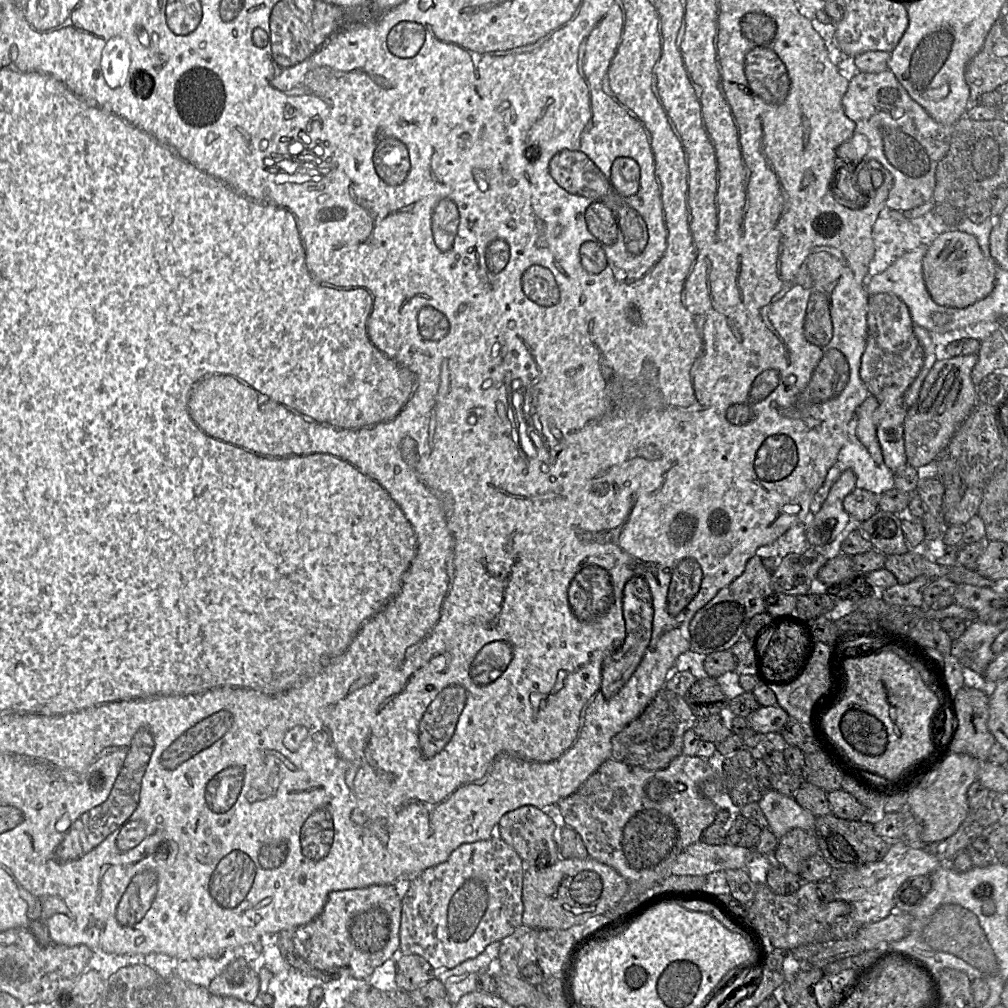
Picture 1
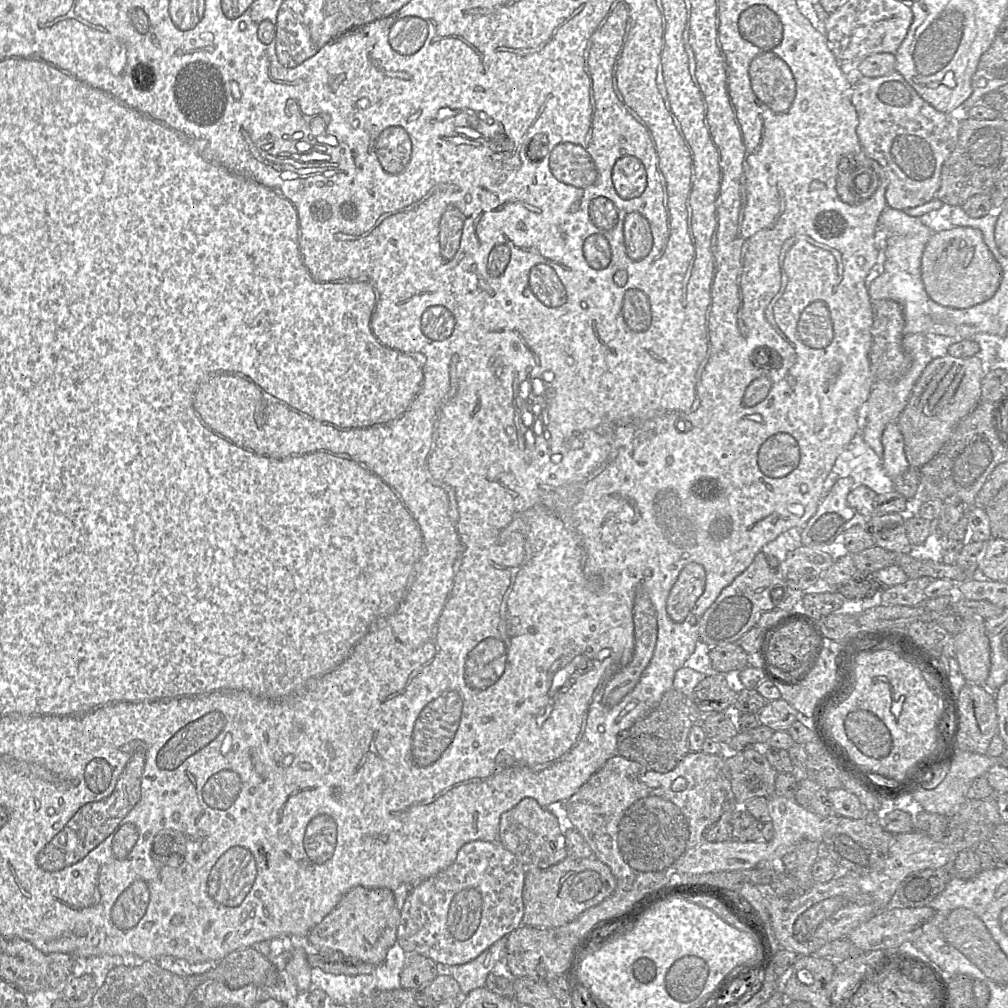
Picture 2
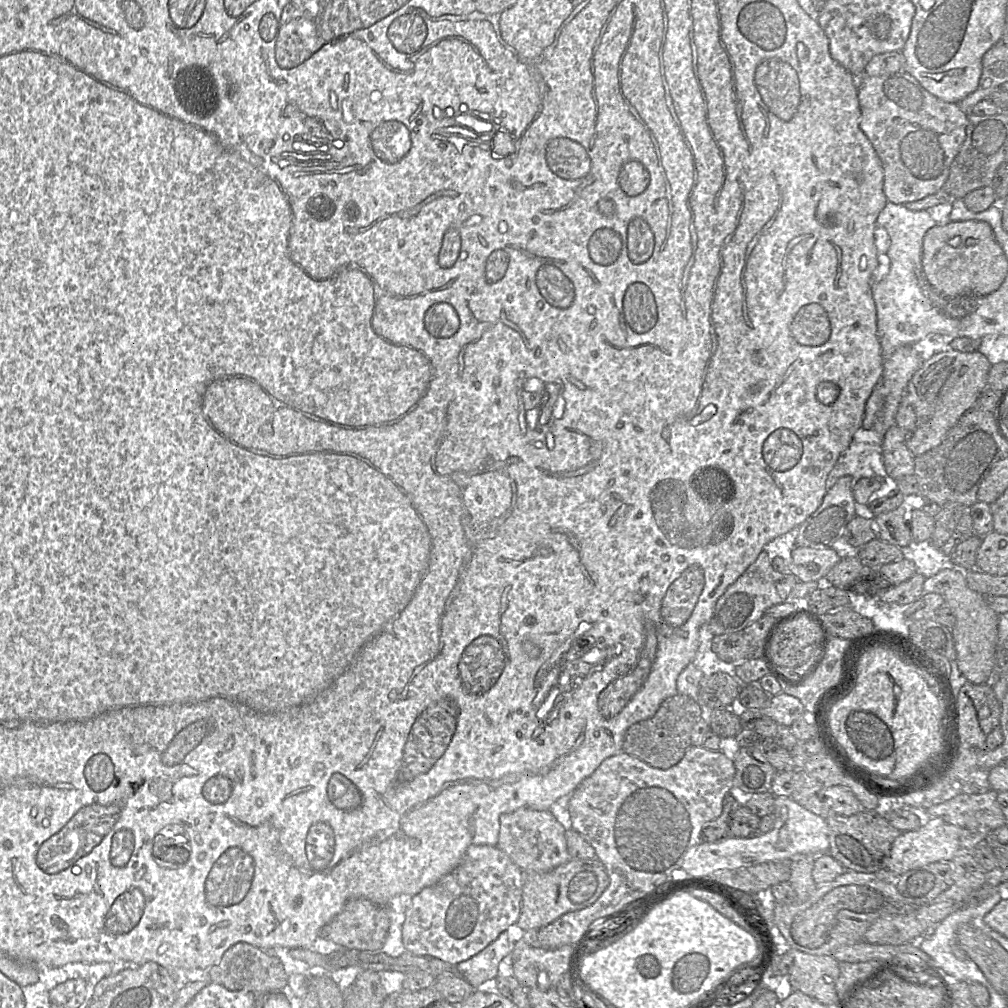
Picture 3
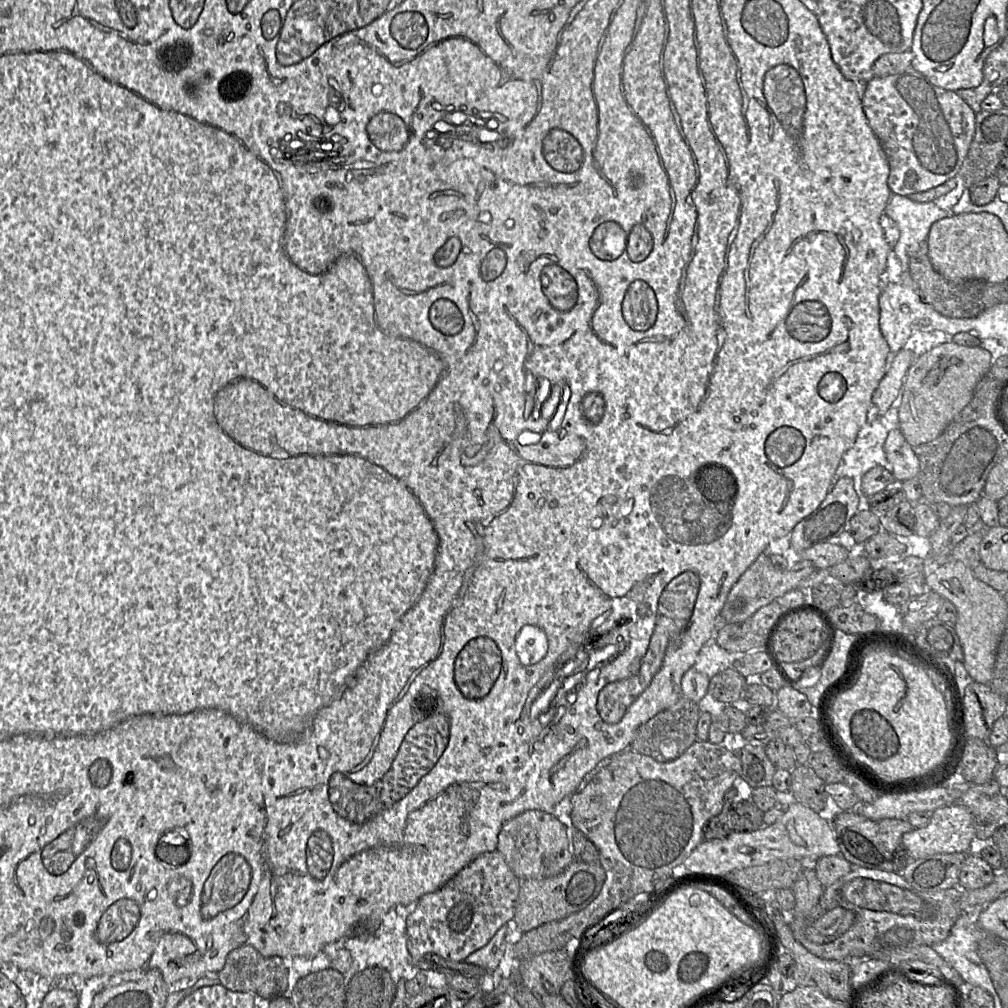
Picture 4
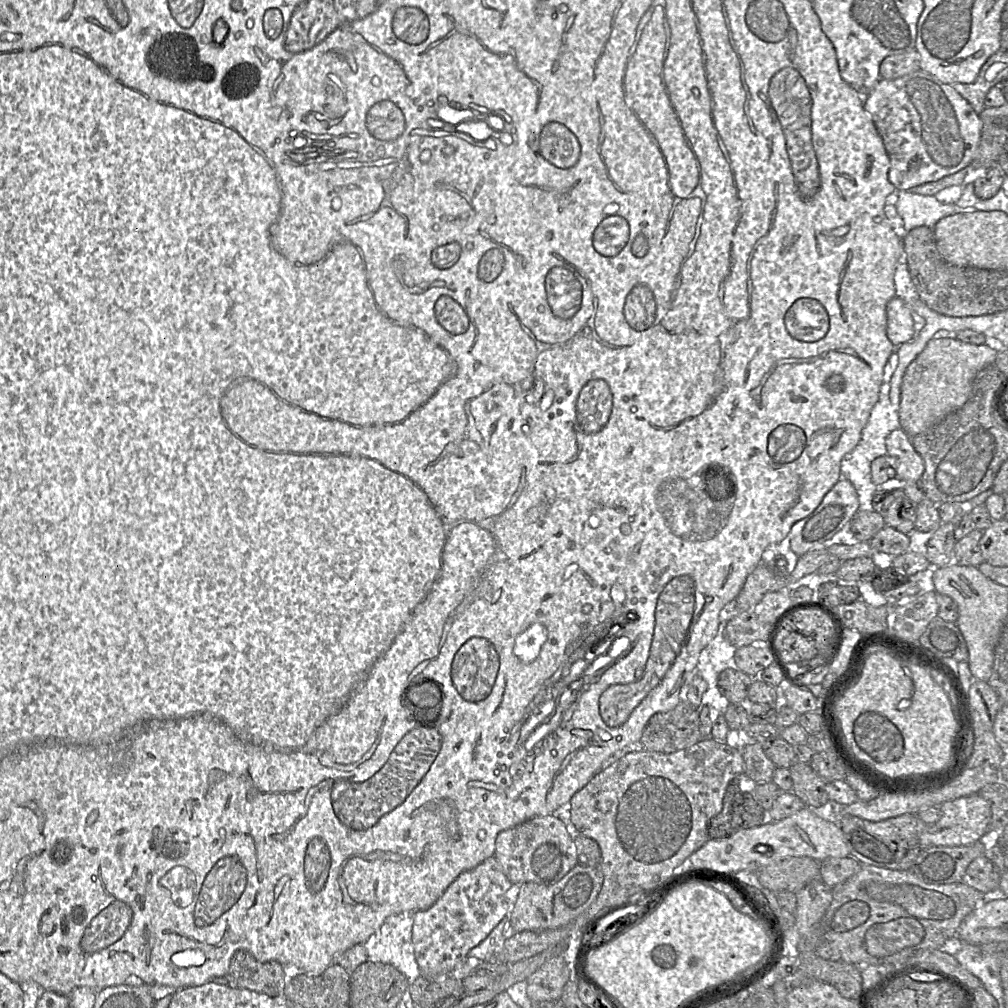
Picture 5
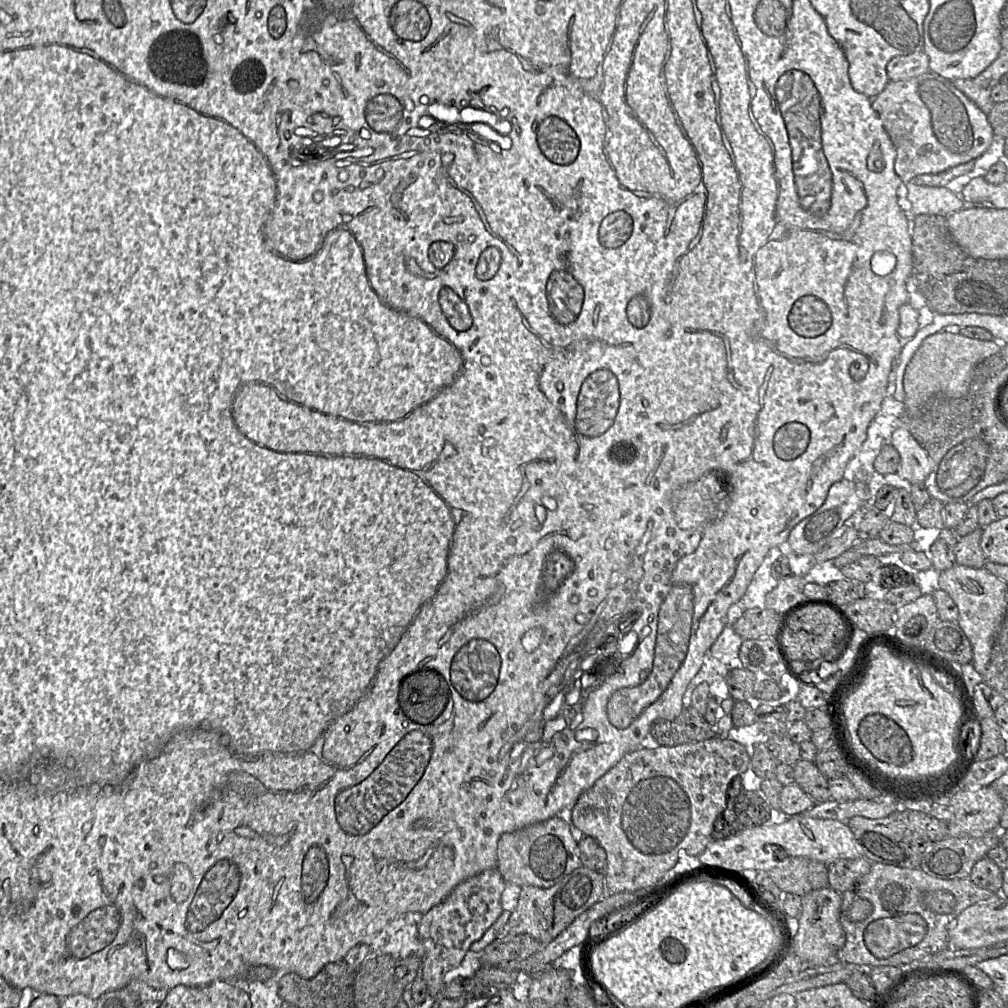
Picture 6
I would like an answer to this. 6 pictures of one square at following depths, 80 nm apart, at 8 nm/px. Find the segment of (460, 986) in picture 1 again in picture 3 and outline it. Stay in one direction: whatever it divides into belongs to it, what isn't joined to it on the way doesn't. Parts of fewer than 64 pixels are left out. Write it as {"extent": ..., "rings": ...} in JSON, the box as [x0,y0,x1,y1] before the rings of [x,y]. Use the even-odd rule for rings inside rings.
{"extent":[456,930,511,988],"rings":[[[507,930],[473,957],[457,964],[456,971],[474,988],[498,975],[500,961],[511,953]]]}

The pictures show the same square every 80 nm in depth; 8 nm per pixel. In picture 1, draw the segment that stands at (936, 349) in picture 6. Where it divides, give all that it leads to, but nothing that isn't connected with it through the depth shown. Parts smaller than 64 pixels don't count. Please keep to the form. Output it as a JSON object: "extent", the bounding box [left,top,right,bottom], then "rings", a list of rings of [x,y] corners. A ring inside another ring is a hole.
{"extent":[904,354,977,470],"rings":[[[977,354],[939,359],[922,385],[917,402],[908,408],[904,421],[904,446],[909,466],[925,470],[948,446],[950,440],[977,404],[977,386],[971,374]]]}

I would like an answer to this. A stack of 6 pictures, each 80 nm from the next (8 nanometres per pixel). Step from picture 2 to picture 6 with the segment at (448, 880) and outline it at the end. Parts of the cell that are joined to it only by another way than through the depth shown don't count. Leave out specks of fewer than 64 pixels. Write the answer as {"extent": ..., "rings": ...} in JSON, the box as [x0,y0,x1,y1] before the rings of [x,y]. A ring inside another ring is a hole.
{"extent":[418,868,506,997],"rings":[[[491,868],[475,875],[454,888],[440,904],[423,914],[418,934],[424,948],[421,978],[428,989],[428,997],[440,997],[446,985],[446,975],[457,968],[470,946],[479,940],[503,912],[501,896],[506,881],[498,868]]]}

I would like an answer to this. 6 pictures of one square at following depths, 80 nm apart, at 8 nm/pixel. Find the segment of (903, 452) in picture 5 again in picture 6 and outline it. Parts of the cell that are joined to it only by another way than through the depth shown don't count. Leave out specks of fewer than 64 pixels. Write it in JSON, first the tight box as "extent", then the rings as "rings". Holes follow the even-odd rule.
{"extent":[890,428,932,484],"rings":[[[898,428],[893,432],[890,444],[900,455],[897,474],[901,484],[924,484],[931,473],[932,461],[910,431]]]}

